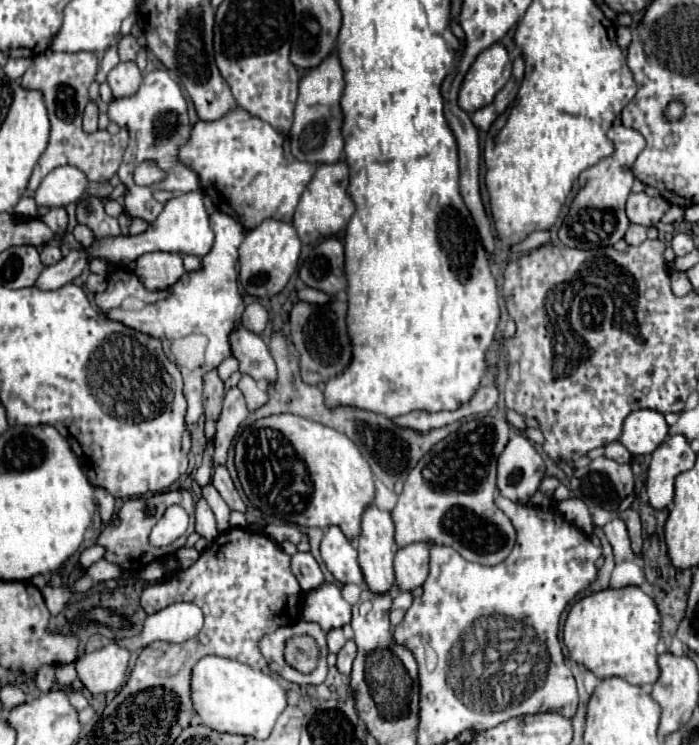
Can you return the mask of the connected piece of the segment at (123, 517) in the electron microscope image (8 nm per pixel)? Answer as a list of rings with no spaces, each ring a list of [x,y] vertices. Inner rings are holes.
[[[167,491],[167,493],[157,493],[157,495],[153,495],[153,497],[127,499],[127,501],[123,503],[123,507],[119,509],[117,517],[101,531],[101,535],[99,535],[99,539],[97,539],[97,545],[105,547],[105,549],[107,549],[107,551],[105,551],[105,559],[107,559],[109,563],[119,565],[121,569],[133,569],[133,553],[135,553],[135,567],[141,569],[141,567],[147,565],[149,561],[155,561],[155,559],[159,559],[159,557],[165,557],[165,555],[169,555],[169,551],[175,551],[177,547],[181,547],[181,545],[183,545],[181,541],[185,541],[187,535],[193,533],[193,519],[195,519],[195,503],[193,503],[193,497],[191,497],[189,491]],[[171,505],[181,505],[181,507],[189,513],[189,531],[187,531],[177,543],[173,543],[173,545],[169,545],[169,547],[153,547],[153,545],[149,543],[149,533],[151,533],[151,529],[155,527],[155,523],[159,521],[161,513],[165,513],[167,507],[171,507]]]

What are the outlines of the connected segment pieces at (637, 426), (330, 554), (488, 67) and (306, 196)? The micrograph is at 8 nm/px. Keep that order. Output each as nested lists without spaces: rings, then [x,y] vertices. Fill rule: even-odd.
[[[637,409],[625,419],[619,441],[633,455],[649,455],[665,441],[667,433],[669,425],[661,413],[653,409]]]
[[[329,527],[321,541],[321,559],[333,577],[341,583],[361,583],[363,573],[357,563],[357,551],[339,527]]]
[[[501,43],[491,45],[477,55],[471,69],[467,71],[461,91],[459,91],[459,107],[469,115],[477,109],[489,105],[499,89],[511,77],[511,61]]]
[[[343,161],[317,167],[317,173],[307,185],[307,191],[301,197],[295,211],[295,219],[293,219],[293,227],[297,229],[297,235],[301,237],[303,245],[315,243],[323,237],[333,237],[347,227],[351,215],[355,213],[355,205],[347,197],[347,185],[349,185],[349,169]]]

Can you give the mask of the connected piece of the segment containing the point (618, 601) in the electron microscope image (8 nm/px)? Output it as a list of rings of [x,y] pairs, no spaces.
[[[629,585],[621,589],[607,587],[603,591],[591,593],[583,599],[579,599],[571,609],[563,625],[563,643],[569,649],[569,655],[573,661],[585,665],[589,671],[593,671],[599,679],[605,677],[623,677],[631,685],[645,685],[655,683],[659,677],[657,667],[657,641],[661,639],[661,613],[653,601],[641,587]]]

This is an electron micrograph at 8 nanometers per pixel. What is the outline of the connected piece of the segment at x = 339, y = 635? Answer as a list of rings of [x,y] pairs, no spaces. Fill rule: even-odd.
[[[331,629],[327,633],[327,645],[329,645],[329,651],[331,653],[337,653],[343,645],[345,645],[345,635],[343,635],[343,629]]]

